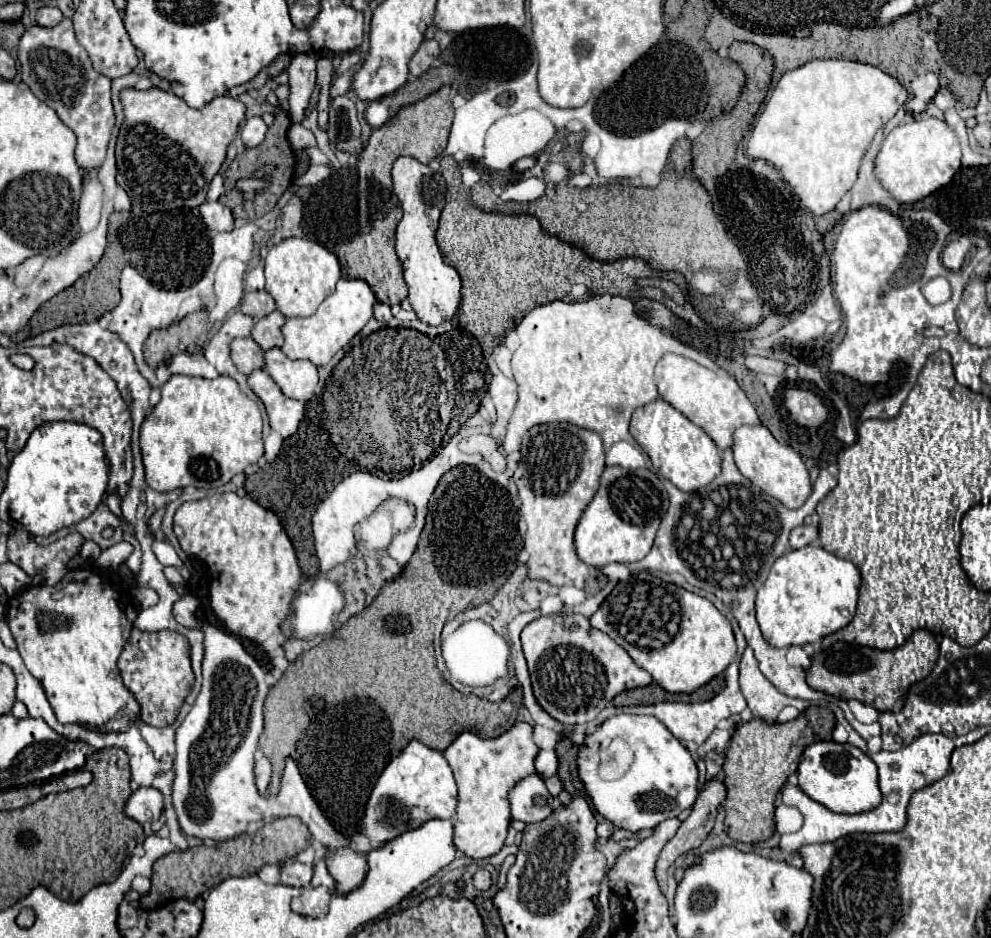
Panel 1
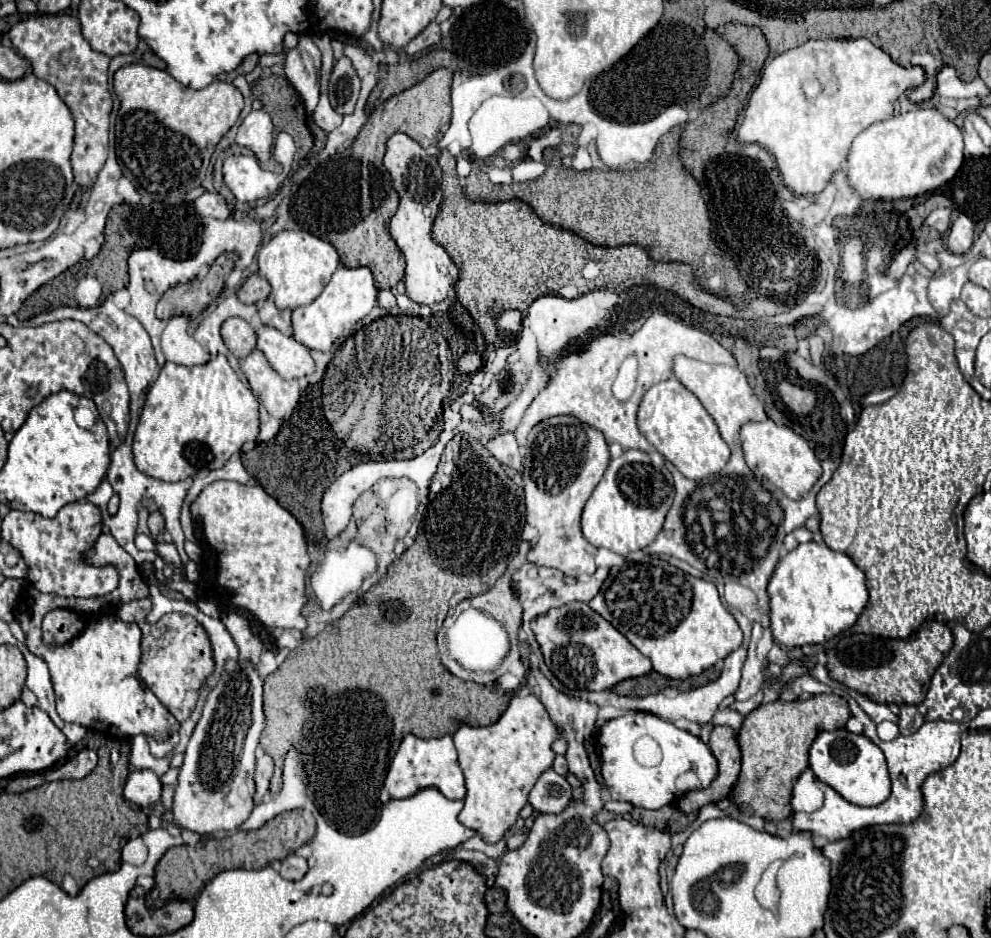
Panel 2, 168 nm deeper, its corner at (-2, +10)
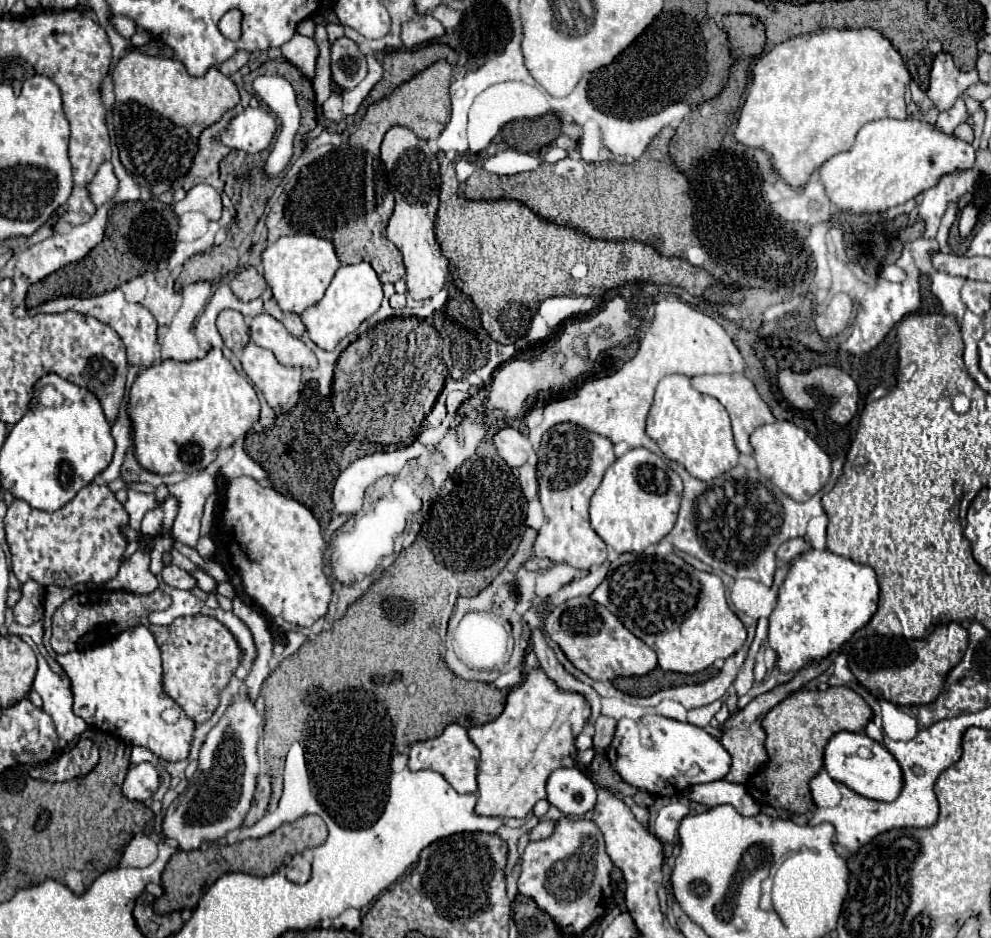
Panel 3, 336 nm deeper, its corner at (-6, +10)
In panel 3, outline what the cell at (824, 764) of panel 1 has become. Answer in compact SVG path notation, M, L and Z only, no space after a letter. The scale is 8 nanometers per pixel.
M839 731L833 735L825 747L825 769L835 781L875 801L895 801L903 787L903 773L897 759L881 743L869 739L865 733Z

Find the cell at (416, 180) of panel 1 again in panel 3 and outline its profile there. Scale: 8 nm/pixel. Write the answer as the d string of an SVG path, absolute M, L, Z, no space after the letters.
M391 127L385 133L385 139L381 143L381 161L387 169L387 177L393 187L393 195L395 195L395 209L387 223L387 239L395 243L403 255L405 269L407 269L405 281L407 281L409 295L413 299L429 299L445 287L445 279L449 273L449 261L441 253L435 241L435 233L433 233L433 221L435 221L437 207L439 207L439 163L435 159L435 153L429 149L429 143L425 139L419 139L407 127Z

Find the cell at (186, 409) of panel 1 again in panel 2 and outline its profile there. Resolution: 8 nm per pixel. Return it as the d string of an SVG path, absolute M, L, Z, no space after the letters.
M225 355L213 357L205 365L185 367L165 363L157 381L147 393L139 425L133 441L133 455L137 469L161 481L181 481L193 477L201 469L221 469L231 455L239 453L245 443L259 435L259 401L253 391L237 377Z

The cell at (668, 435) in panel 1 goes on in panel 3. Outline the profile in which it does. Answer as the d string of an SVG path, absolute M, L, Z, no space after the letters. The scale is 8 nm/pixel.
M667 375L659 381L647 419L647 435L659 445L667 459L681 463L701 481L711 481L723 475L733 469L739 459L727 409L715 397L693 389L691 379L685 375Z

